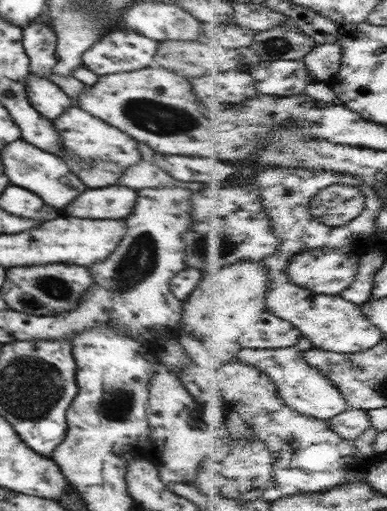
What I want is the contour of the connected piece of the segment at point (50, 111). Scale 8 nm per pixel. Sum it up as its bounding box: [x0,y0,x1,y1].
[26,74,73,121]

